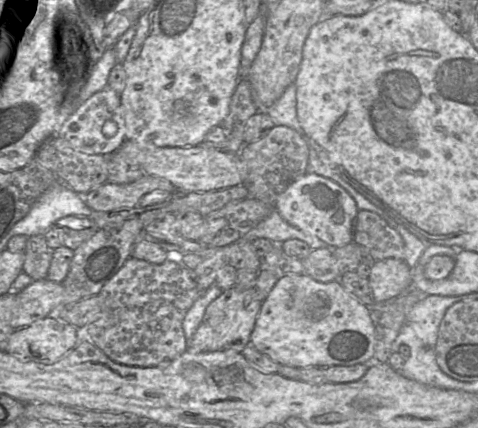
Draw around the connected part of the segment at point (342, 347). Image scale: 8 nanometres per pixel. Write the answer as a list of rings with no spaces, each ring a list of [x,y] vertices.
[[[280,273],[279,280],[261,304],[249,344],[282,366],[353,366],[364,364],[374,357],[376,327],[369,307],[348,293],[338,280],[321,283],[306,274]]]

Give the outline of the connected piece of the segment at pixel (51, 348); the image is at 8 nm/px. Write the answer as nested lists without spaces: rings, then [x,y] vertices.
[[[56,316],[35,321],[15,329],[5,352],[24,361],[54,364],[67,355],[80,340],[80,331]]]

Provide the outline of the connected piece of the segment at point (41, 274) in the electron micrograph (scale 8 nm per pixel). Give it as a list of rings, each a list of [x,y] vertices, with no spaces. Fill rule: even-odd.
[[[44,235],[28,237],[23,251],[23,272],[33,280],[46,279],[54,250],[46,244]]]

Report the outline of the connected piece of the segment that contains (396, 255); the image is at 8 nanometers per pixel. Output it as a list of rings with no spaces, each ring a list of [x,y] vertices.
[[[359,210],[354,222],[353,241],[366,248],[376,260],[404,260],[404,241],[382,217]]]

